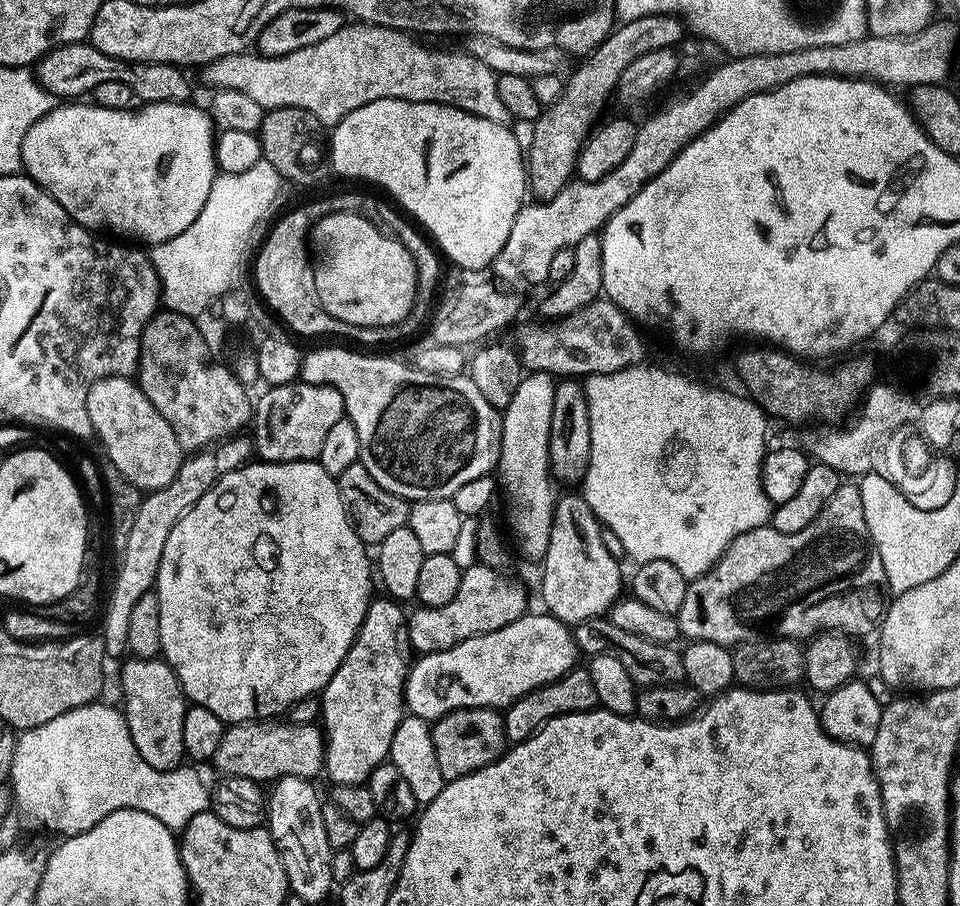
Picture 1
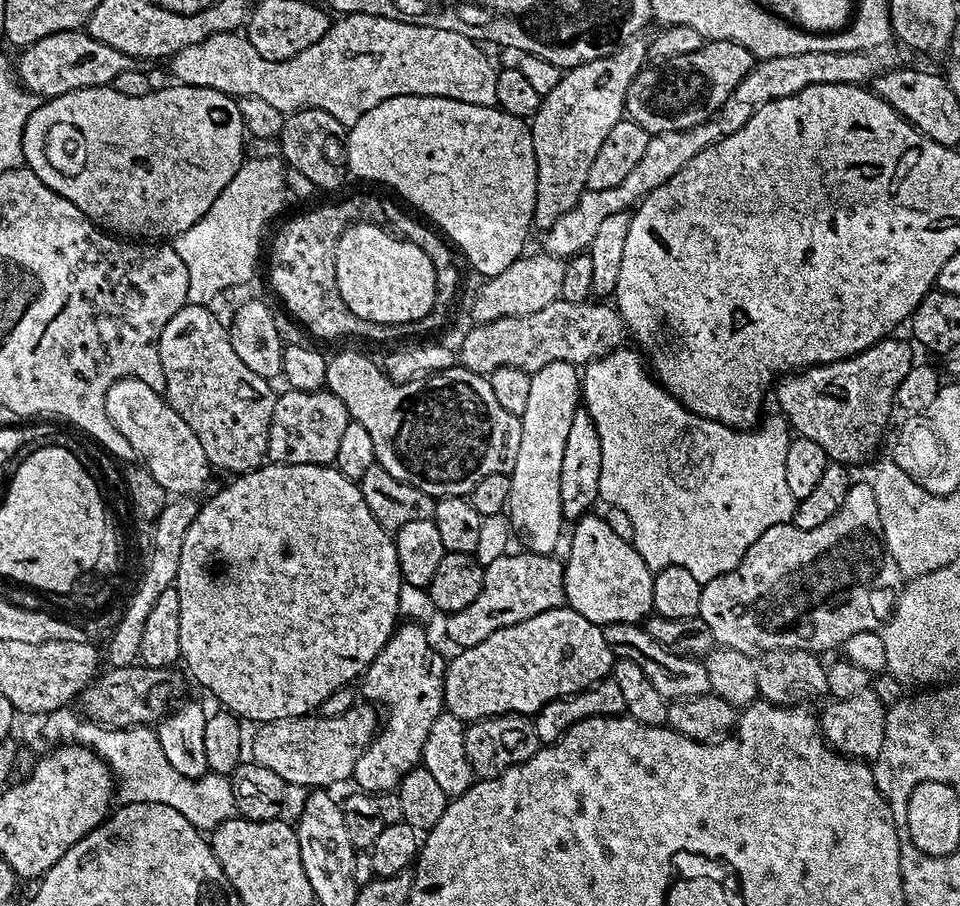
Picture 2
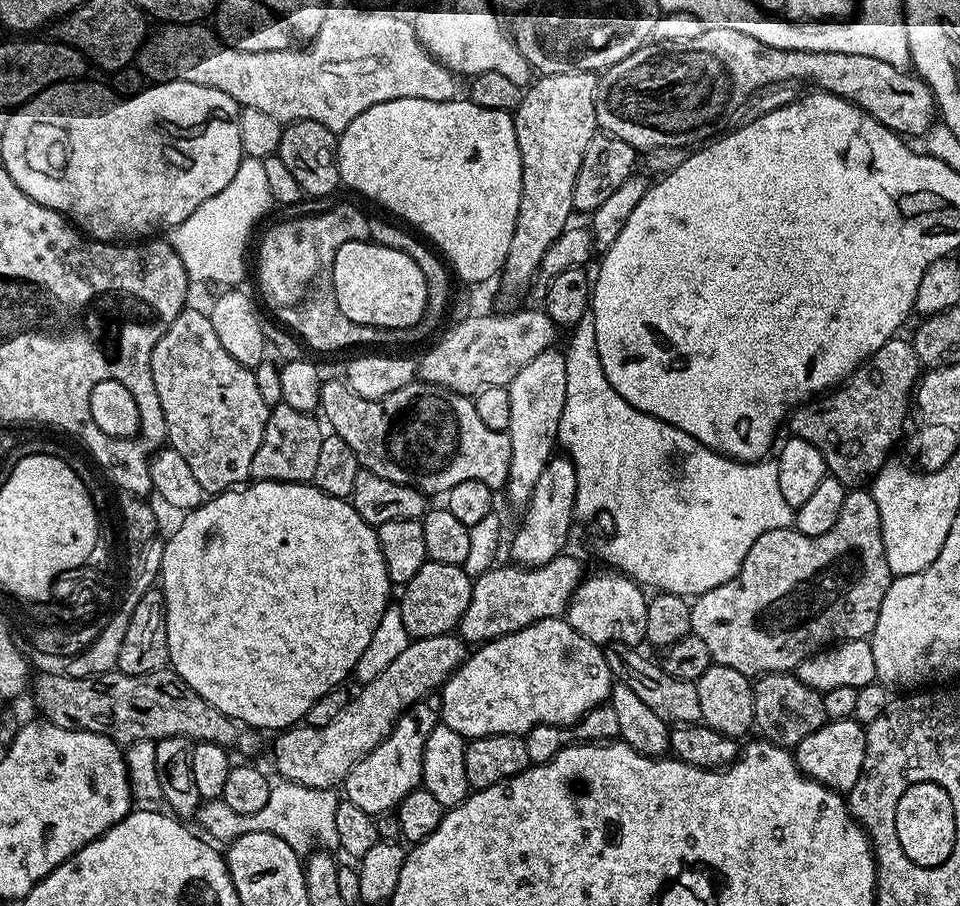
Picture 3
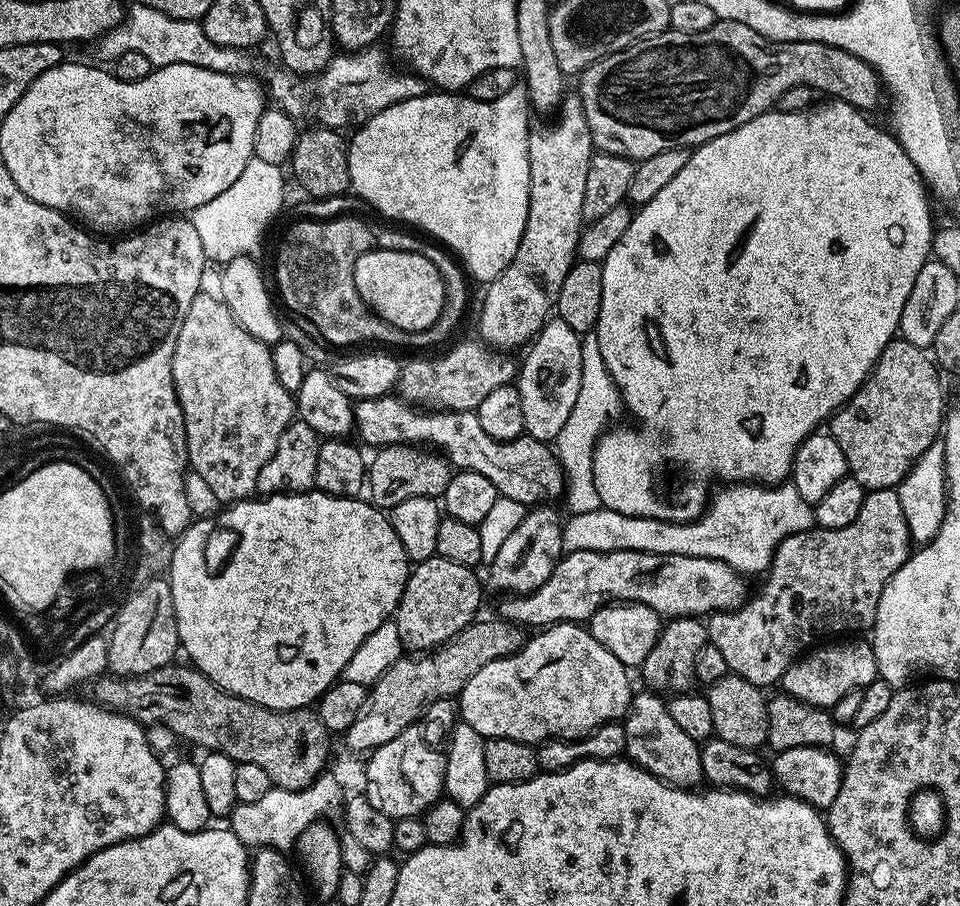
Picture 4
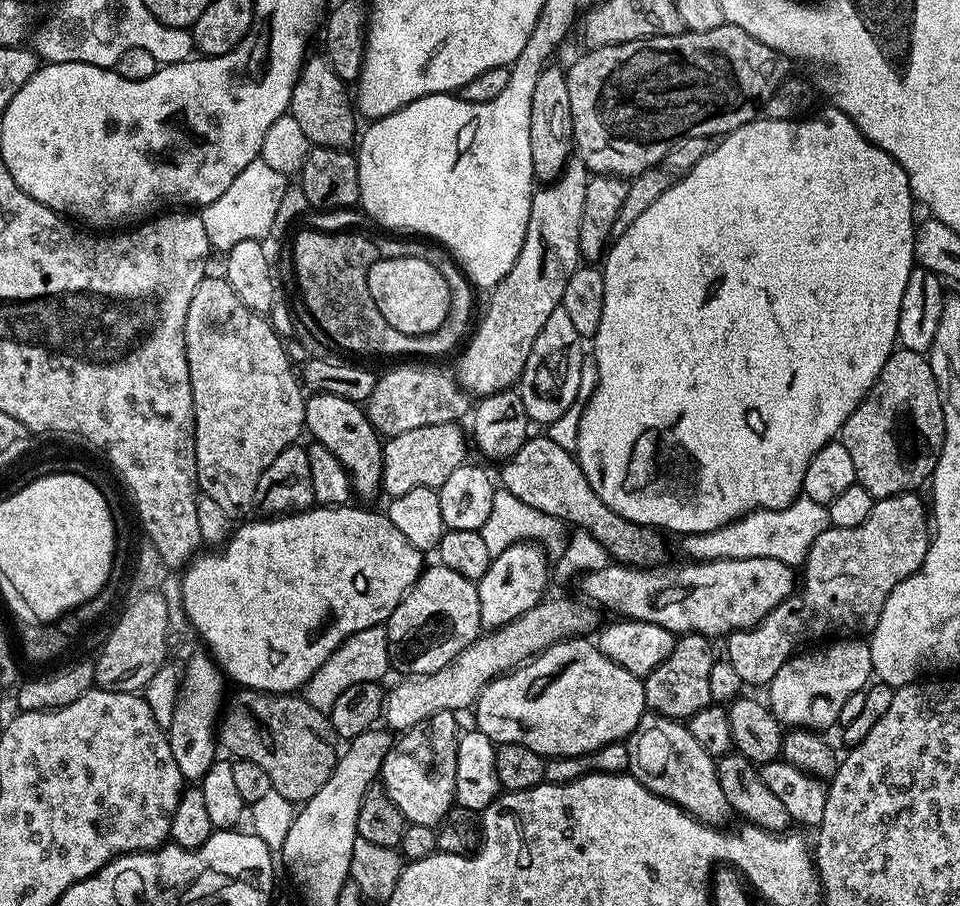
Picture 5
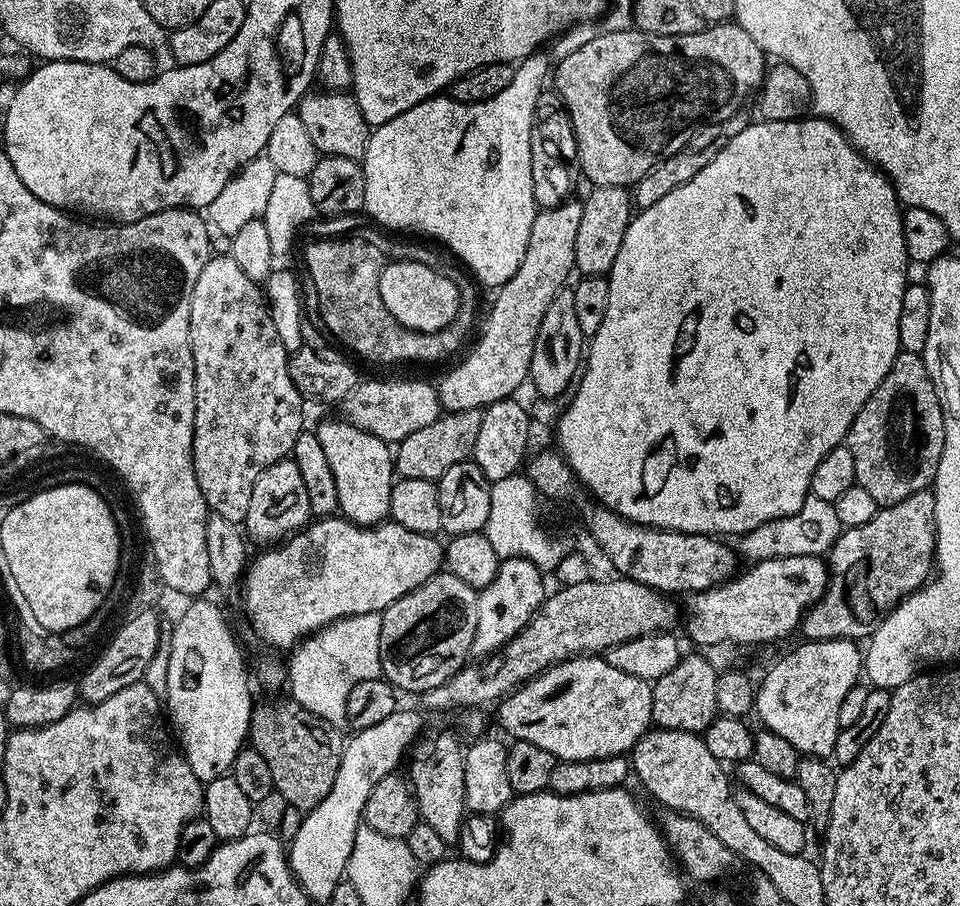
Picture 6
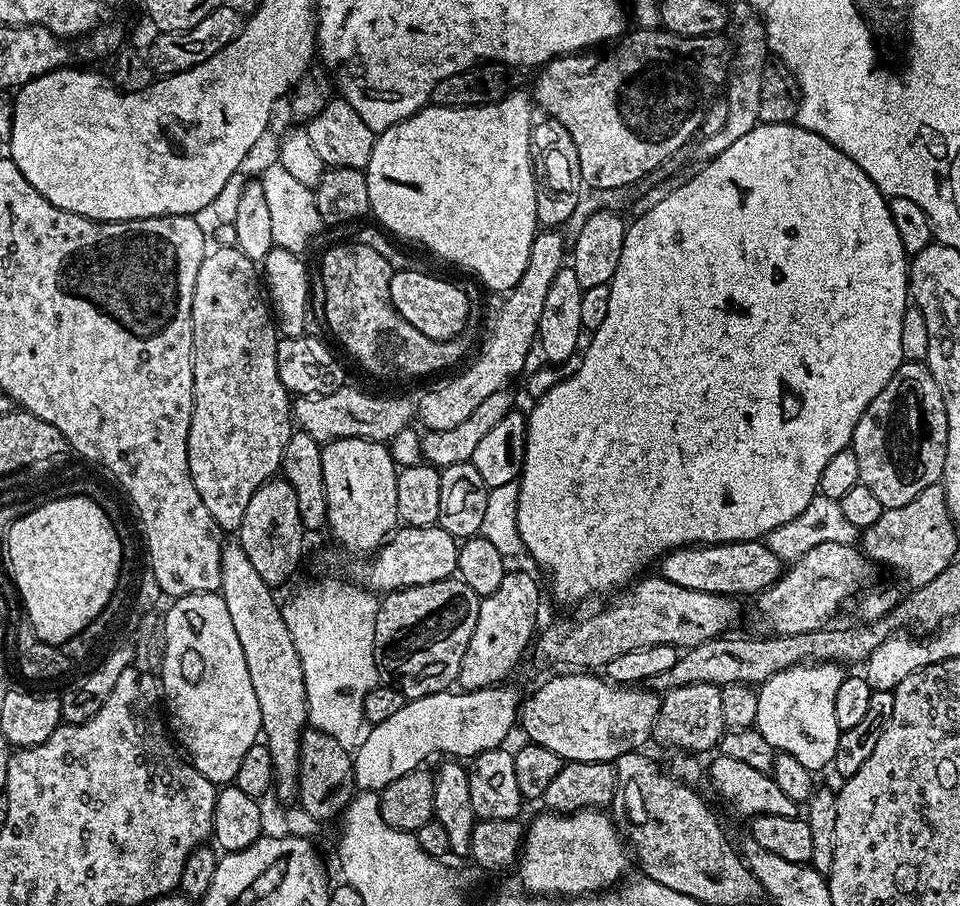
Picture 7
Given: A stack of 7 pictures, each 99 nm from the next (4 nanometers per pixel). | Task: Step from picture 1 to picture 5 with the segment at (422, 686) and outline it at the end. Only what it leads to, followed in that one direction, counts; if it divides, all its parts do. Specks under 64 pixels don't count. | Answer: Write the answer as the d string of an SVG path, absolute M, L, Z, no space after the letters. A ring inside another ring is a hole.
M588 638L559 640L545 652L539 652L527 664L521 664L504 676L494 678L480 691L474 705L476 712L475 731L486 734L493 744L517 744L530 746L538 755L573 756L598 750L610 742L626 741L645 714L643 679L630 670L622 670L606 654L596 649Z

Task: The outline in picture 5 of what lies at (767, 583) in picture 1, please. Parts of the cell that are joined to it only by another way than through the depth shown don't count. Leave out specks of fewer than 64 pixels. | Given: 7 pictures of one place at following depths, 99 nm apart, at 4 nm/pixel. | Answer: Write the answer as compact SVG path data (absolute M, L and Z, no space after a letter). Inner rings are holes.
M911 491L881 496L873 503L870 514L866 517L866 522L862 522L862 526L829 526L822 534L818 534L818 538L814 538L814 544L810 546L808 557L802 565L804 576L802 572L796 591L781 604L774 606L774 610L770 610L770 614L766 614L766 618L762 618L762 622L758 622L753 628L729 632L726 637L726 659L730 666L734 666L741 685L767 686L774 674L778 674L780 667L793 654L799 653L813 642L836 638L841 634L871 634L876 629L876 623L882 614L882 606L886 606L886 598L894 590L894 586L898 586L906 578L910 578L910 574L918 571L928 553L930 512L925 501L923 504L916 495L915 491Z

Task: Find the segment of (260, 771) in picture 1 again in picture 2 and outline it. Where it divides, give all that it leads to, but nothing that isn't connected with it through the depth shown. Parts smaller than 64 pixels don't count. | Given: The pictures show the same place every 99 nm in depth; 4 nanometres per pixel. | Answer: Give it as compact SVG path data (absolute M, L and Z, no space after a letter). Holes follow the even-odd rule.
M356 702L337 716L320 716L309 714L307 716L295 716L285 720L275 720L269 724L261 724L252 736L251 763L270 770L270 774L276 776L277 781L288 784L297 784L303 790L324 790L327 784L336 784L339 780L348 780L350 769L356 763L357 757L372 741L372 737L378 730L377 709L368 702Z

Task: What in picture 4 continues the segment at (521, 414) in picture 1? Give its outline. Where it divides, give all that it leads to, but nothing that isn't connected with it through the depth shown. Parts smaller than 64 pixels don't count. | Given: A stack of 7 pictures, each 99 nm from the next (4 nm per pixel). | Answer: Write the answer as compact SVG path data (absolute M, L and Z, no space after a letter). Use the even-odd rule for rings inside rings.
M549 318L531 341L524 364L522 360L519 365L518 387L522 398L524 430L535 440L555 441L562 426L566 426L566 418L570 418L570 410L574 410L574 402L578 402L578 390L582 386L581 339L581 333L570 330L566 322Z

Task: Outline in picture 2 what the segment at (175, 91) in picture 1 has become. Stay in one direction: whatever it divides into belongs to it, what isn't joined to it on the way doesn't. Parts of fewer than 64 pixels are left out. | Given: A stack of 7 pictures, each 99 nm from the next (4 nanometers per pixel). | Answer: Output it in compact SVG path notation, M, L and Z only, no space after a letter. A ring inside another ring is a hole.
M83 31L59 32L28 45L19 53L14 72L26 92L37 98L61 96L83 88L103 88L122 71L133 67L131 56L123 56L105 44L97 44ZM17 72L17 73L16 73ZM20 75L20 78L19 76Z

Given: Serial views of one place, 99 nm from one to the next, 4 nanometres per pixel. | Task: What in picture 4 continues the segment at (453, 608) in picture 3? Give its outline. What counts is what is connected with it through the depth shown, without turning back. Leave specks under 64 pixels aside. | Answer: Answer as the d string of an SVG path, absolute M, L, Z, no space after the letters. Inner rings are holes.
M438 555L419 561L408 573L400 605L394 613L401 645L413 653L423 654L445 644L467 624L473 623L480 608L480 584L476 574L473 569Z

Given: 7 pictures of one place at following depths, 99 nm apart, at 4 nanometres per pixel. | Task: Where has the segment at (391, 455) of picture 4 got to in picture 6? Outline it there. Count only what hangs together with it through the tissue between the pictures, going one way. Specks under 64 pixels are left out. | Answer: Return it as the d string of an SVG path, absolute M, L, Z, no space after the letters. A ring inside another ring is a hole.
M479 408L469 412L450 412L441 414L430 426L422 426L422 430L414 430L405 440L399 441L394 448L394 472L400 478L422 478L438 482L450 466L458 466L458 462L469 459L474 450L474 442L478 442L478 426L482 426L483 411Z

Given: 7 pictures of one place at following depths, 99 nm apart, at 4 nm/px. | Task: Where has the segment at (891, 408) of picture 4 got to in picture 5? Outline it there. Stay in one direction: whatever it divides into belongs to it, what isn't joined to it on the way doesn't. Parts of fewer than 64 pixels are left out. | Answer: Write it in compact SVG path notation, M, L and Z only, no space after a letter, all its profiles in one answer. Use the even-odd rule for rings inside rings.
M901 347L893 350L888 355L886 366L882 366L878 378L872 383L872 389L861 400L854 414L850 414L850 418L846 418L846 422L840 427L838 439L846 446L854 462L856 483L870 490L873 498L919 489L919 484L923 480L925 483L935 470L944 445L944 415L940 391L932 367L928 364L927 355Z

